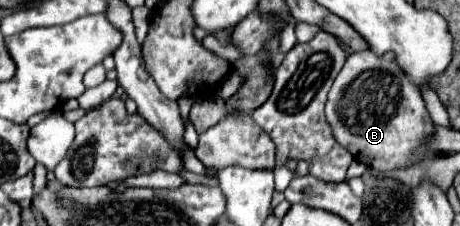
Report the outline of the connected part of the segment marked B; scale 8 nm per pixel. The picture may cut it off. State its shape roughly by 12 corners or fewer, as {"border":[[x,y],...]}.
{"border":[[391,52],[349,54],[325,112],[375,170],[409,166],[433,130]]}

